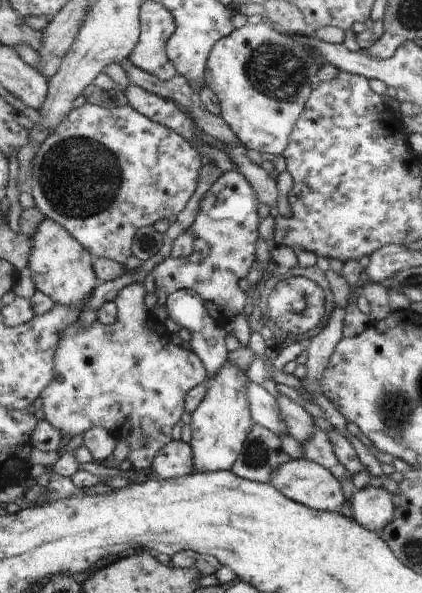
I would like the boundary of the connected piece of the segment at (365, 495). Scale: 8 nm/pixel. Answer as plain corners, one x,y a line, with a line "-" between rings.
367,486
357,489
347,499
351,507
351,518
369,531
380,531
393,519
391,493
385,488

